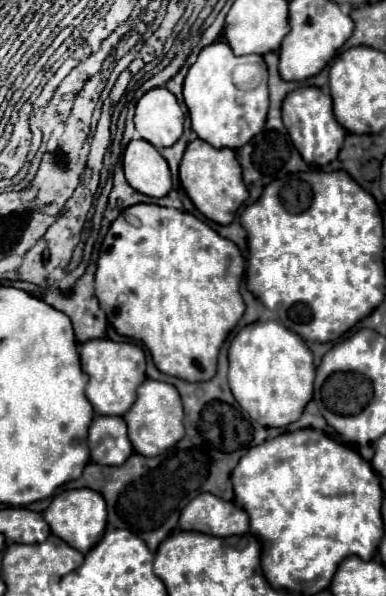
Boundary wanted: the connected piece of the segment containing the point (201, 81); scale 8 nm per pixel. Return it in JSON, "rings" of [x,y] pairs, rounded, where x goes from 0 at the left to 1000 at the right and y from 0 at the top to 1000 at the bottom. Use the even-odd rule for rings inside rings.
{"rings":[[[560,69],[560,72],[549,72],[549,76],[539,76],[539,79],[528,79],[523,86],[518,86],[518,92],[513,92],[513,99],[508,99],[508,106],[492,112],[492,119],[487,119],[487,126],[482,126],[482,133],[477,133],[477,173],[482,173],[482,180],[487,180],[487,190],[492,190],[492,203],[497,203],[497,220],[523,233],[523,237],[534,237],[534,240],[544,240],[549,247],[565,247],[565,250],[575,250],[575,247],[596,247],[596,250],[622,250],[627,243],[637,243],[658,227],[668,227],[674,220],[679,220],[679,213],[684,213],[684,206],[689,206],[689,193],[694,193],[694,146],[689,146],[689,116],[684,116],[684,99],[674,96],[674,92],[632,92],[632,96],[611,96],[606,89],[601,89],[601,82],[585,76],[585,72],[575,72],[575,69]],[[632,106],[668,106],[668,109],[679,109],[679,112],[642,112],[642,116],[611,116],[611,112],[622,112],[622,109],[632,109]]]}

